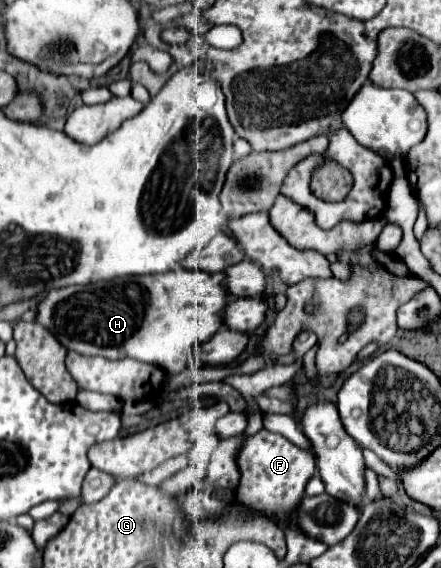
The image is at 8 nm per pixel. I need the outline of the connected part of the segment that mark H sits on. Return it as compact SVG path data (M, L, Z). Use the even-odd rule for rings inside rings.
M177 268L161 274L147 276L123 276L107 282L95 282L87 286L67 286L49 290L37 306L35 322L43 324L67 350L81 356L103 356L109 360L133 358L153 364L167 374L183 372L193 360L193 346L209 340L221 326L221 312L229 300L225 290L223 272L209 274L199 270Z

